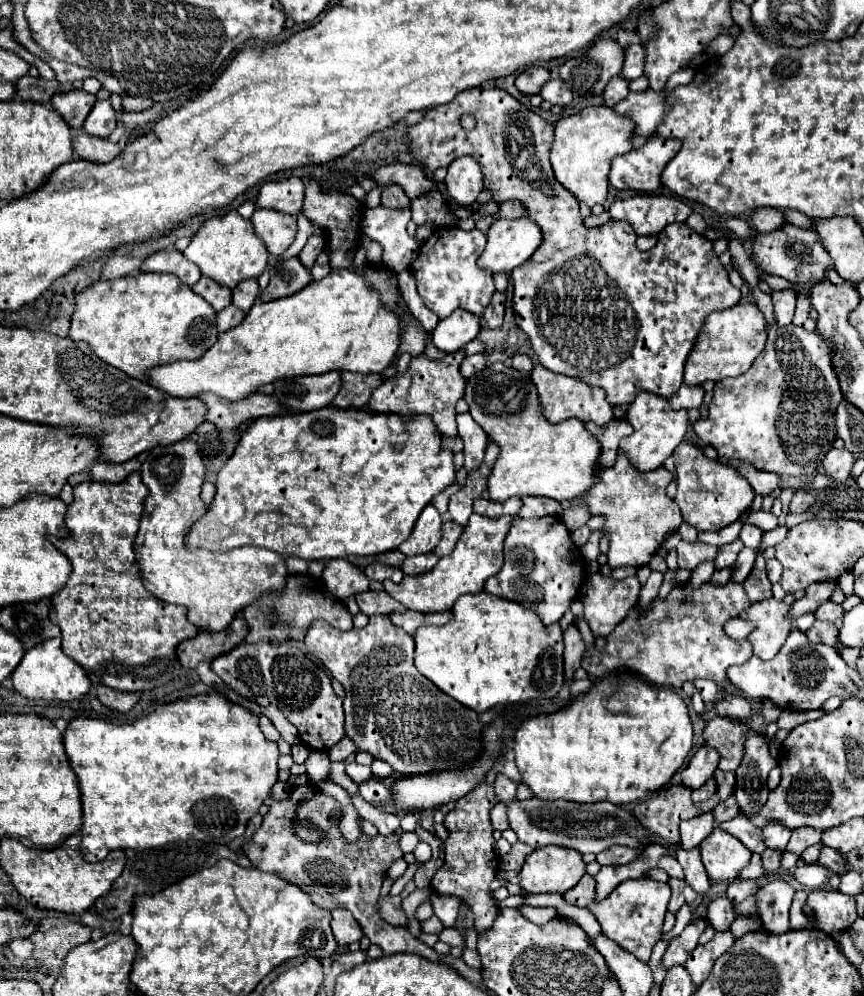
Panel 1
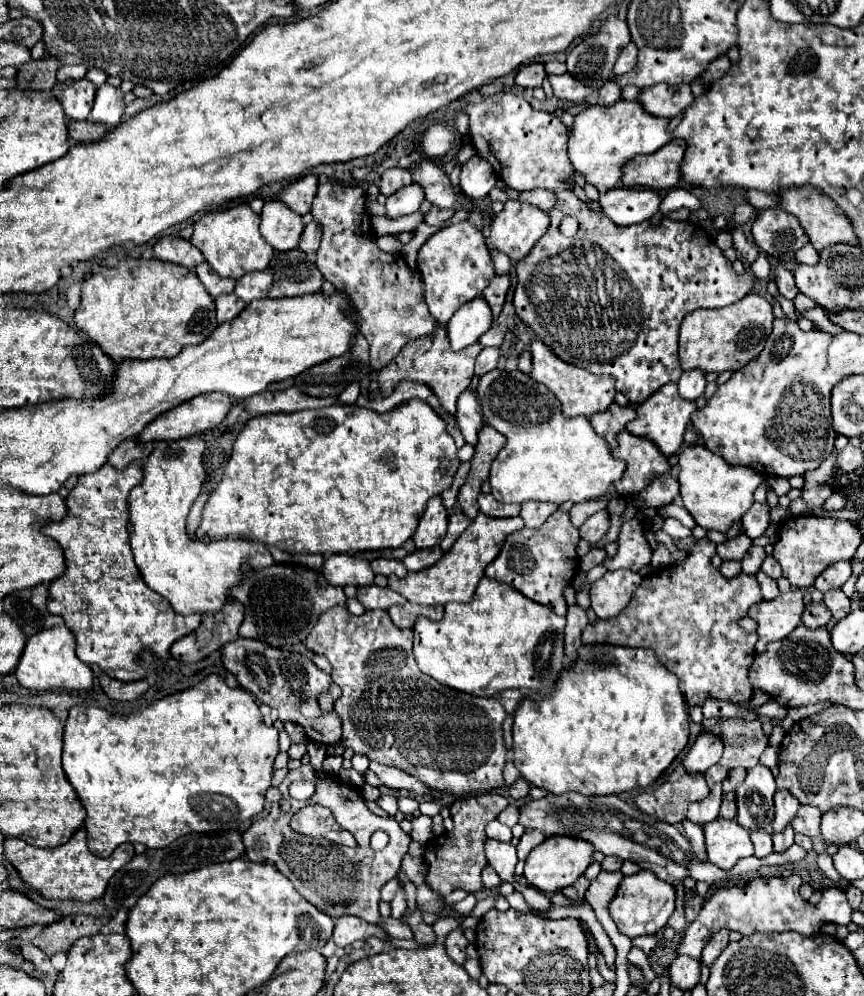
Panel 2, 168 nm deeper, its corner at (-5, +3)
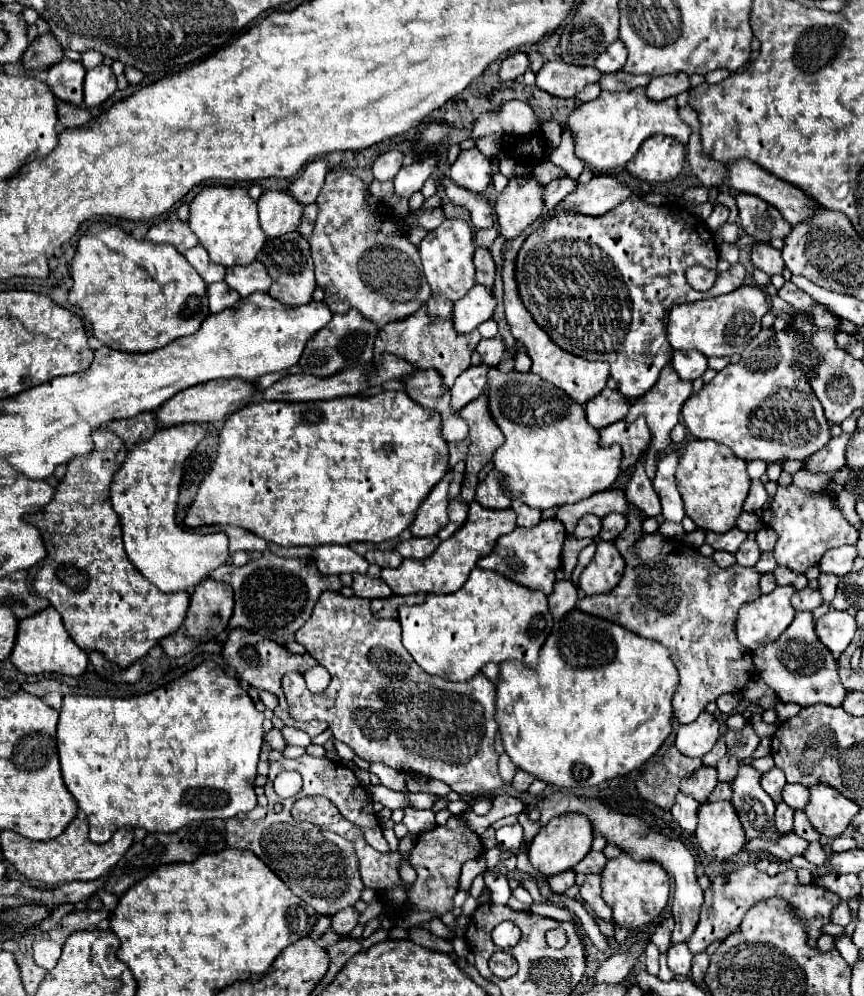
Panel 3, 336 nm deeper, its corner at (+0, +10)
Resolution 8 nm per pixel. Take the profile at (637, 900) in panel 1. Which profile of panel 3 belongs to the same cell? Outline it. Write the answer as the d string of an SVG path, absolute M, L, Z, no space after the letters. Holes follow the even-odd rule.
M620 853L614 859L608 859L604 869L600 871L602 877L602 899L610 903L614 913L614 923L626 929L638 929L642 925L652 923L668 903L670 895L670 877L664 867L656 861L634 861L628 853Z

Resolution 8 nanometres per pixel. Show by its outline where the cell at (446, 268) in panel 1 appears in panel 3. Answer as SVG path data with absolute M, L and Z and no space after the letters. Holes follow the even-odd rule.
M446 219L440 227L432 229L426 239L420 243L420 257L422 257L422 265L424 265L424 275L426 281L432 287L432 293L444 293L450 301L458 301L460 297L464 297L474 285L474 239L472 239L472 229L466 221L462 219Z

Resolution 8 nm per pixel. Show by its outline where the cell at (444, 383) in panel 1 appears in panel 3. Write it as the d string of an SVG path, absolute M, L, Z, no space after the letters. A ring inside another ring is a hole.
M432 295L416 313L408 315L402 321L392 321L392 323L384 325L378 331L378 337L374 341L374 359L380 361L380 355L384 351L388 351L396 357L404 357L416 369L434 367L434 369L440 371L440 375L444 379L444 385L452 387L456 377L464 369L470 367L470 355L482 339L478 331L462 335L454 329L452 307L454 307L454 303L450 299L446 299L444 295Z

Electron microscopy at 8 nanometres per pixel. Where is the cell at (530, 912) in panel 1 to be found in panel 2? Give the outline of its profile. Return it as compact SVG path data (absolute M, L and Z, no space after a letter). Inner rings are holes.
M581 876L575 884L571 884L569 888L563 888L561 892L565 894L565 898L567 900L573 900L573 902L579 902L579 900L583 900L585 898L585 892L587 892L587 888L589 888L589 880L585 878L585 876Z

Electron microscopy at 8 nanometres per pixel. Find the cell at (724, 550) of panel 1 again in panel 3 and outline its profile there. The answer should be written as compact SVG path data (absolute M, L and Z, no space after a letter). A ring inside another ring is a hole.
M732 527L728 533L722 533L722 535L712 533L712 531L706 533L706 543L708 543L712 549L716 549L716 551L722 549L722 551L734 553L744 539L746 539L746 533L740 531L738 527Z

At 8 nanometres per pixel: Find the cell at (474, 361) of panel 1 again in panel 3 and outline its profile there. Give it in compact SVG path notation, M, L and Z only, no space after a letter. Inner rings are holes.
M500 335L492 337L492 339L482 339L476 347L476 351L482 355L482 363L494 367L500 363L502 353L504 353L504 341Z

